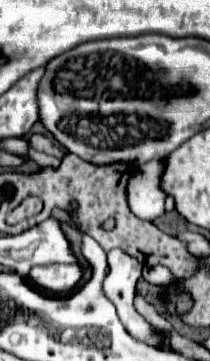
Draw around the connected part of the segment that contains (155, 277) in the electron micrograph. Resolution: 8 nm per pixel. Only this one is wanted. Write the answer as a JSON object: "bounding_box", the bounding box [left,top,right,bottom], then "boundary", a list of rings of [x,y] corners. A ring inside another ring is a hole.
{"bounding_box":[142,266,176,286],"boundary":[[[154,266],[154,268],[144,268],[142,278],[154,286],[170,286],[176,282],[174,274],[166,266]]]}

